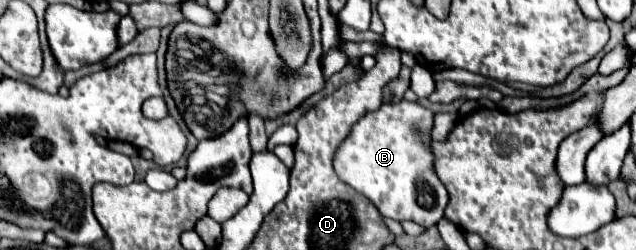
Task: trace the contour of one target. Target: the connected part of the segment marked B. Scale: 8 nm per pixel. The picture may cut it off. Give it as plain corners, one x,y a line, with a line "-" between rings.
401,101
381,105
353,125
349,137
335,153
335,173
361,195
367,195
383,217
395,221
415,221
423,227
443,219
449,195
437,175
433,175
433,157
429,155
433,111
419,103

